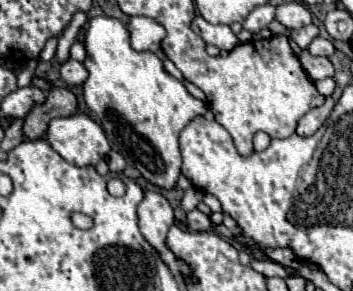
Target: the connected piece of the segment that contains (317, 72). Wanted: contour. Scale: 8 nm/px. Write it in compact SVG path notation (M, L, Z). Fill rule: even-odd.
M306 50L300 54L300 62L302 62L302 68L306 70L308 78L310 80L320 80L320 78L328 78L328 76L334 76L334 66L328 58L316 58L316 56L310 56Z

